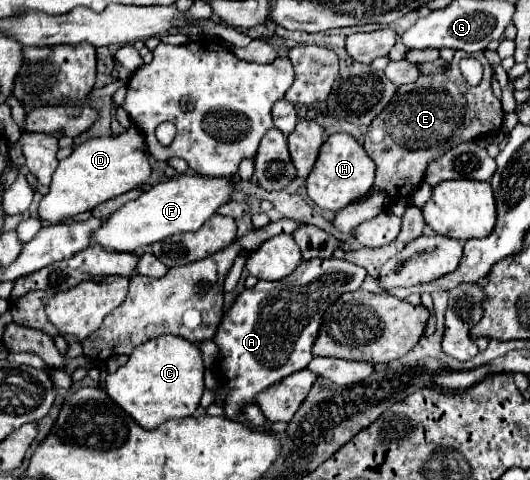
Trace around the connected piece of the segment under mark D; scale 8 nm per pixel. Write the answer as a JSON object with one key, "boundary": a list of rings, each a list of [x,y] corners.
{"boundary":[[[131,127],[125,135],[97,137],[75,147],[67,159],[59,161],[59,167],[53,173],[49,193],[43,195],[39,203],[39,219],[43,223],[57,225],[67,219],[73,219],[83,211],[95,209],[99,203],[105,203],[117,195],[123,195],[143,185],[151,175],[147,149],[143,141],[145,139],[141,131],[137,127]]]}

